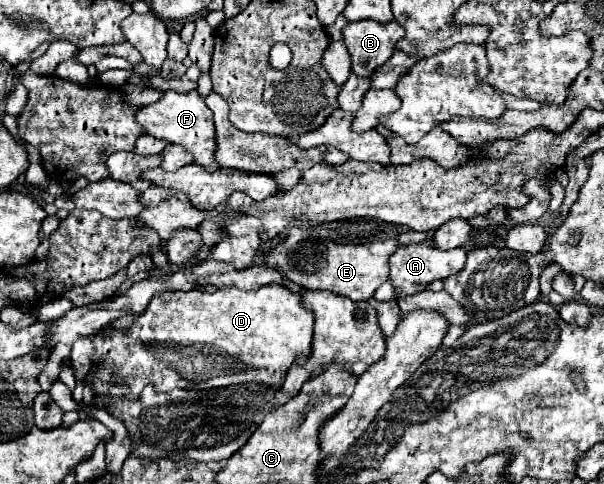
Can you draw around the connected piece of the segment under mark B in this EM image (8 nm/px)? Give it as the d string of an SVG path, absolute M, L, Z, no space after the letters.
M361 19L347 23L343 43L351 55L351 71L357 77L369 77L373 69L381 67L393 55L393 43L397 43L397 39L401 39L401 25L397 21L379 23Z

